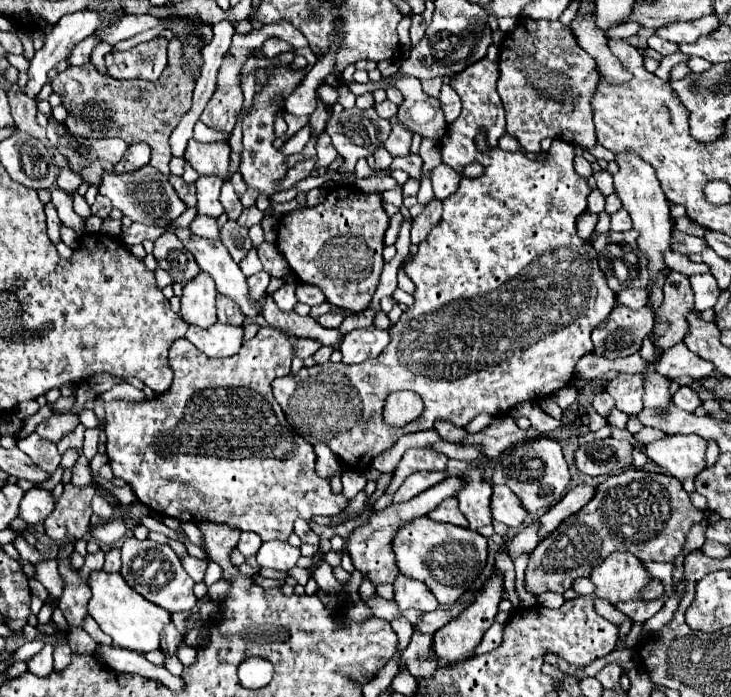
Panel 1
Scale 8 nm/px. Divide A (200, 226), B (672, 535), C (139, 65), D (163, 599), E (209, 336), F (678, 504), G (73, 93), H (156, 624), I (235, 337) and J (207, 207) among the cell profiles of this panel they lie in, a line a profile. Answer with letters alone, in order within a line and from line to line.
A
B F
C
D
E I
G
H
J

